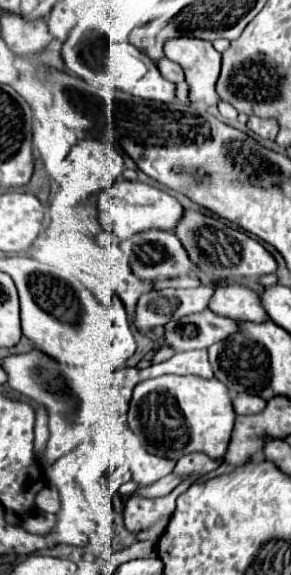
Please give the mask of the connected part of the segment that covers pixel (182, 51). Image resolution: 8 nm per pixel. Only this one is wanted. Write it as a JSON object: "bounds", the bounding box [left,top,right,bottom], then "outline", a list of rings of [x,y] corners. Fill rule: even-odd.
{"bounds":[164,38,220,106],"outline":[[[172,38],[164,44],[164,54],[172,62],[180,64],[188,84],[188,100],[216,106],[220,96],[216,92],[216,80],[220,74],[220,52],[206,40]]]}

